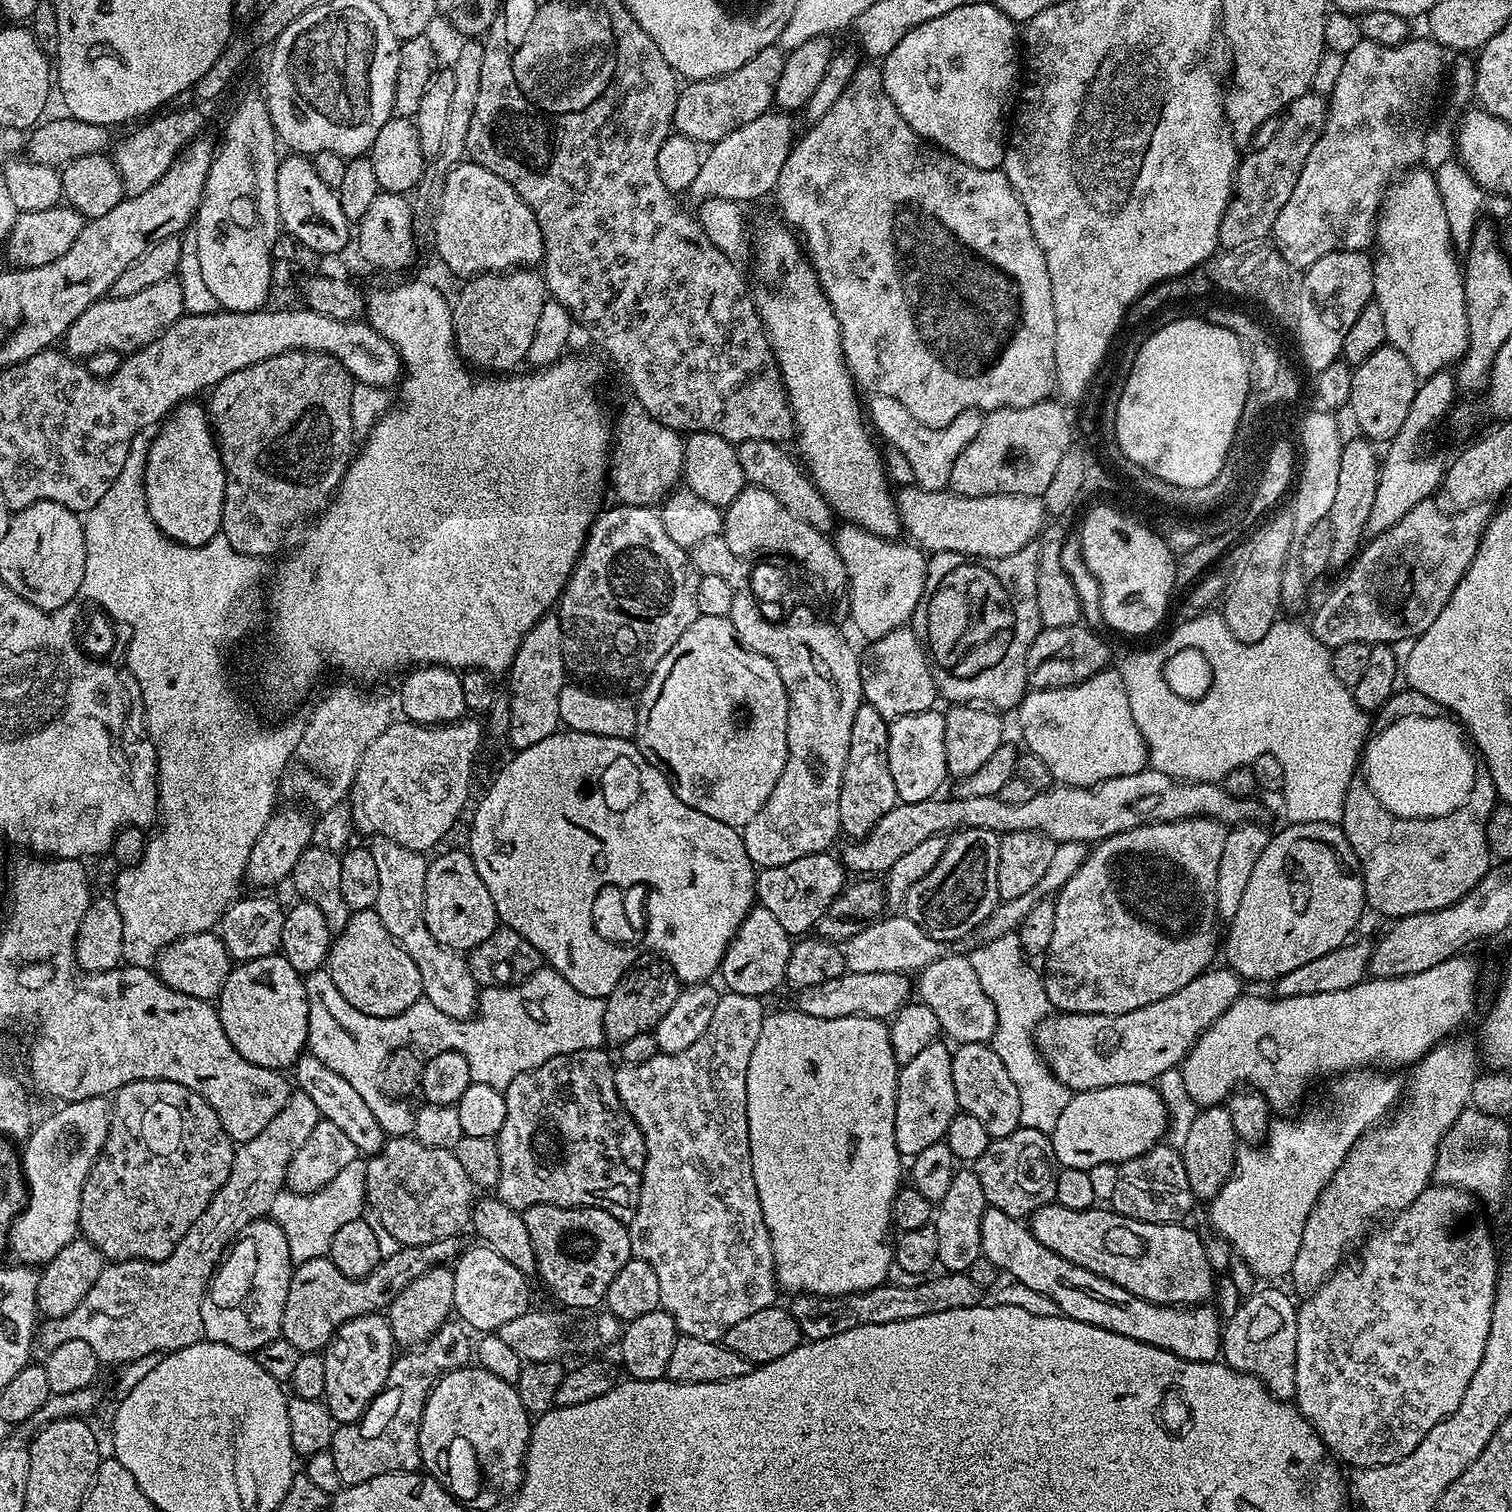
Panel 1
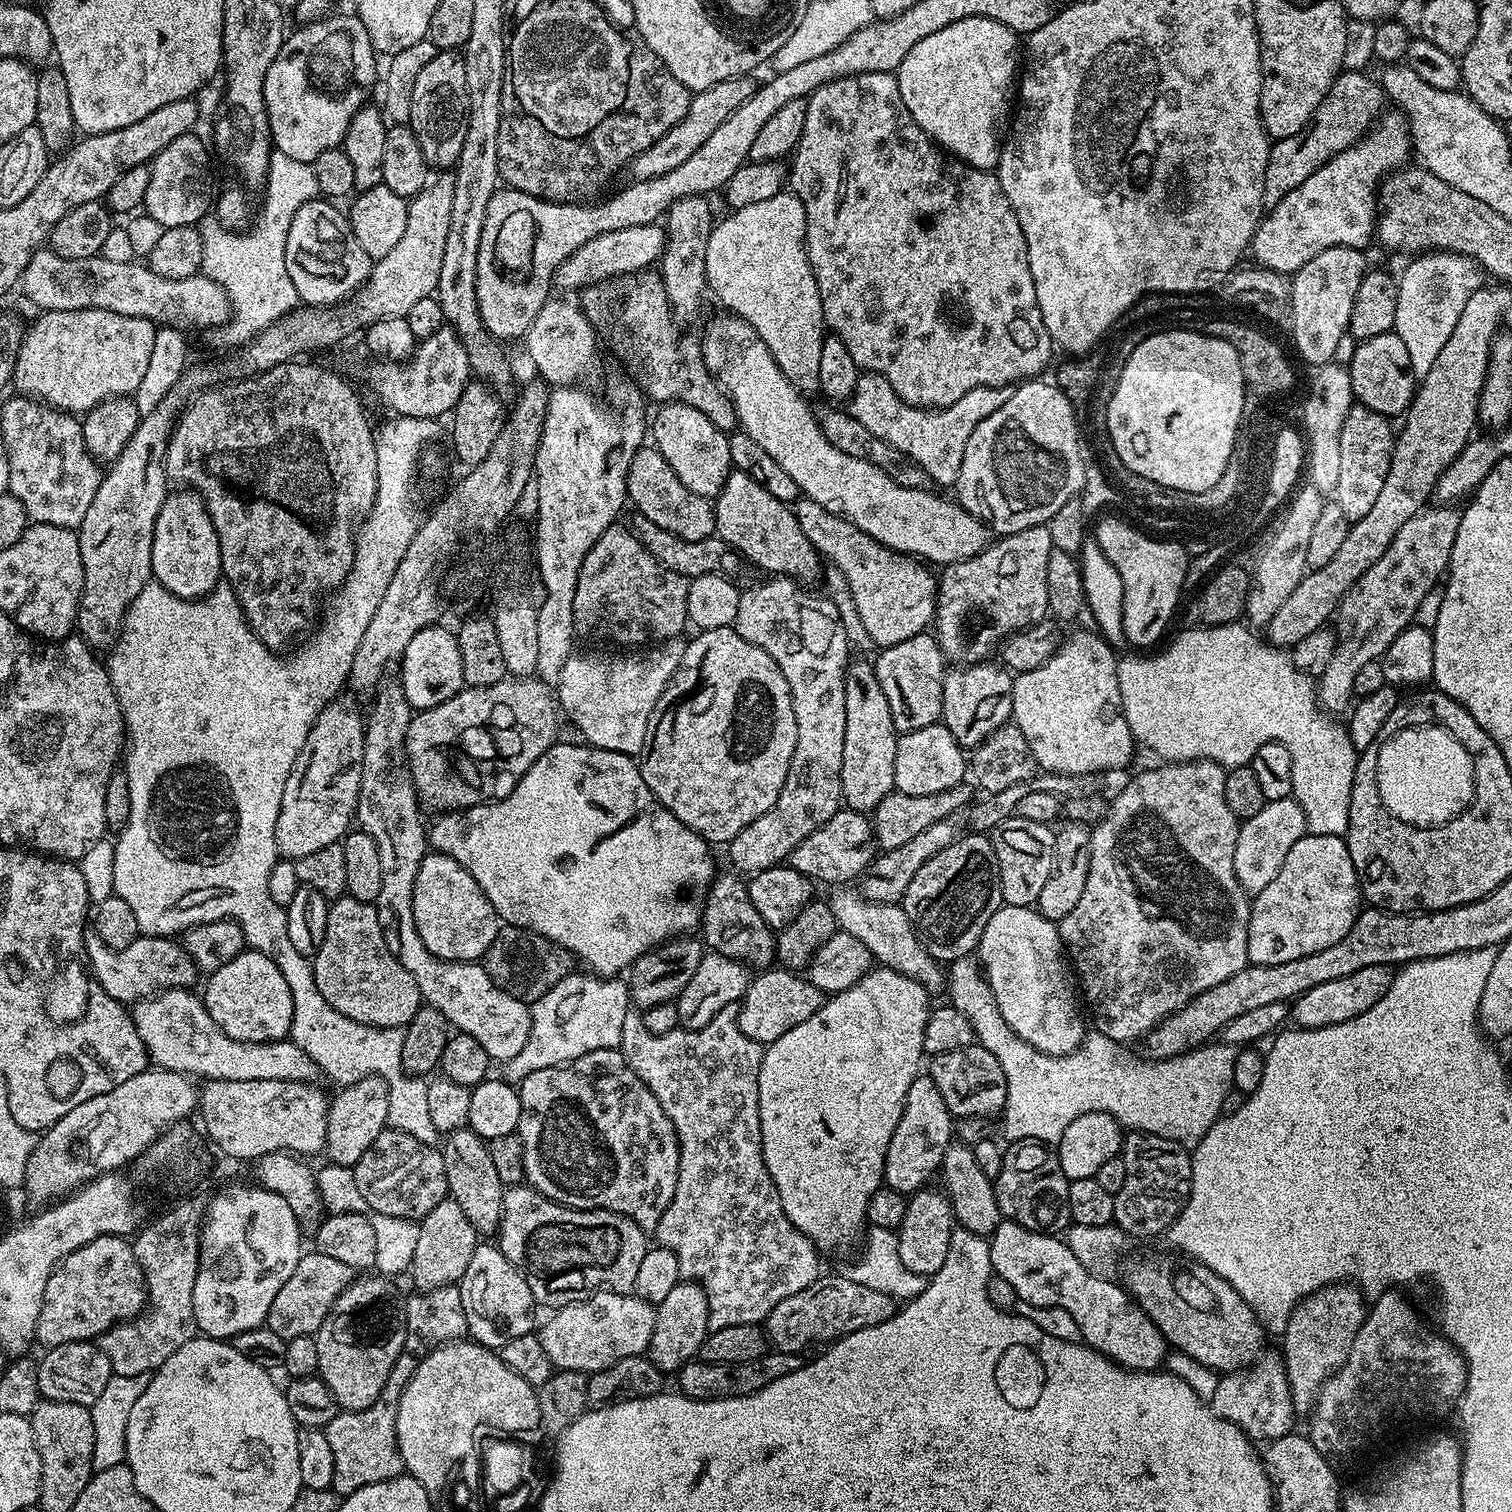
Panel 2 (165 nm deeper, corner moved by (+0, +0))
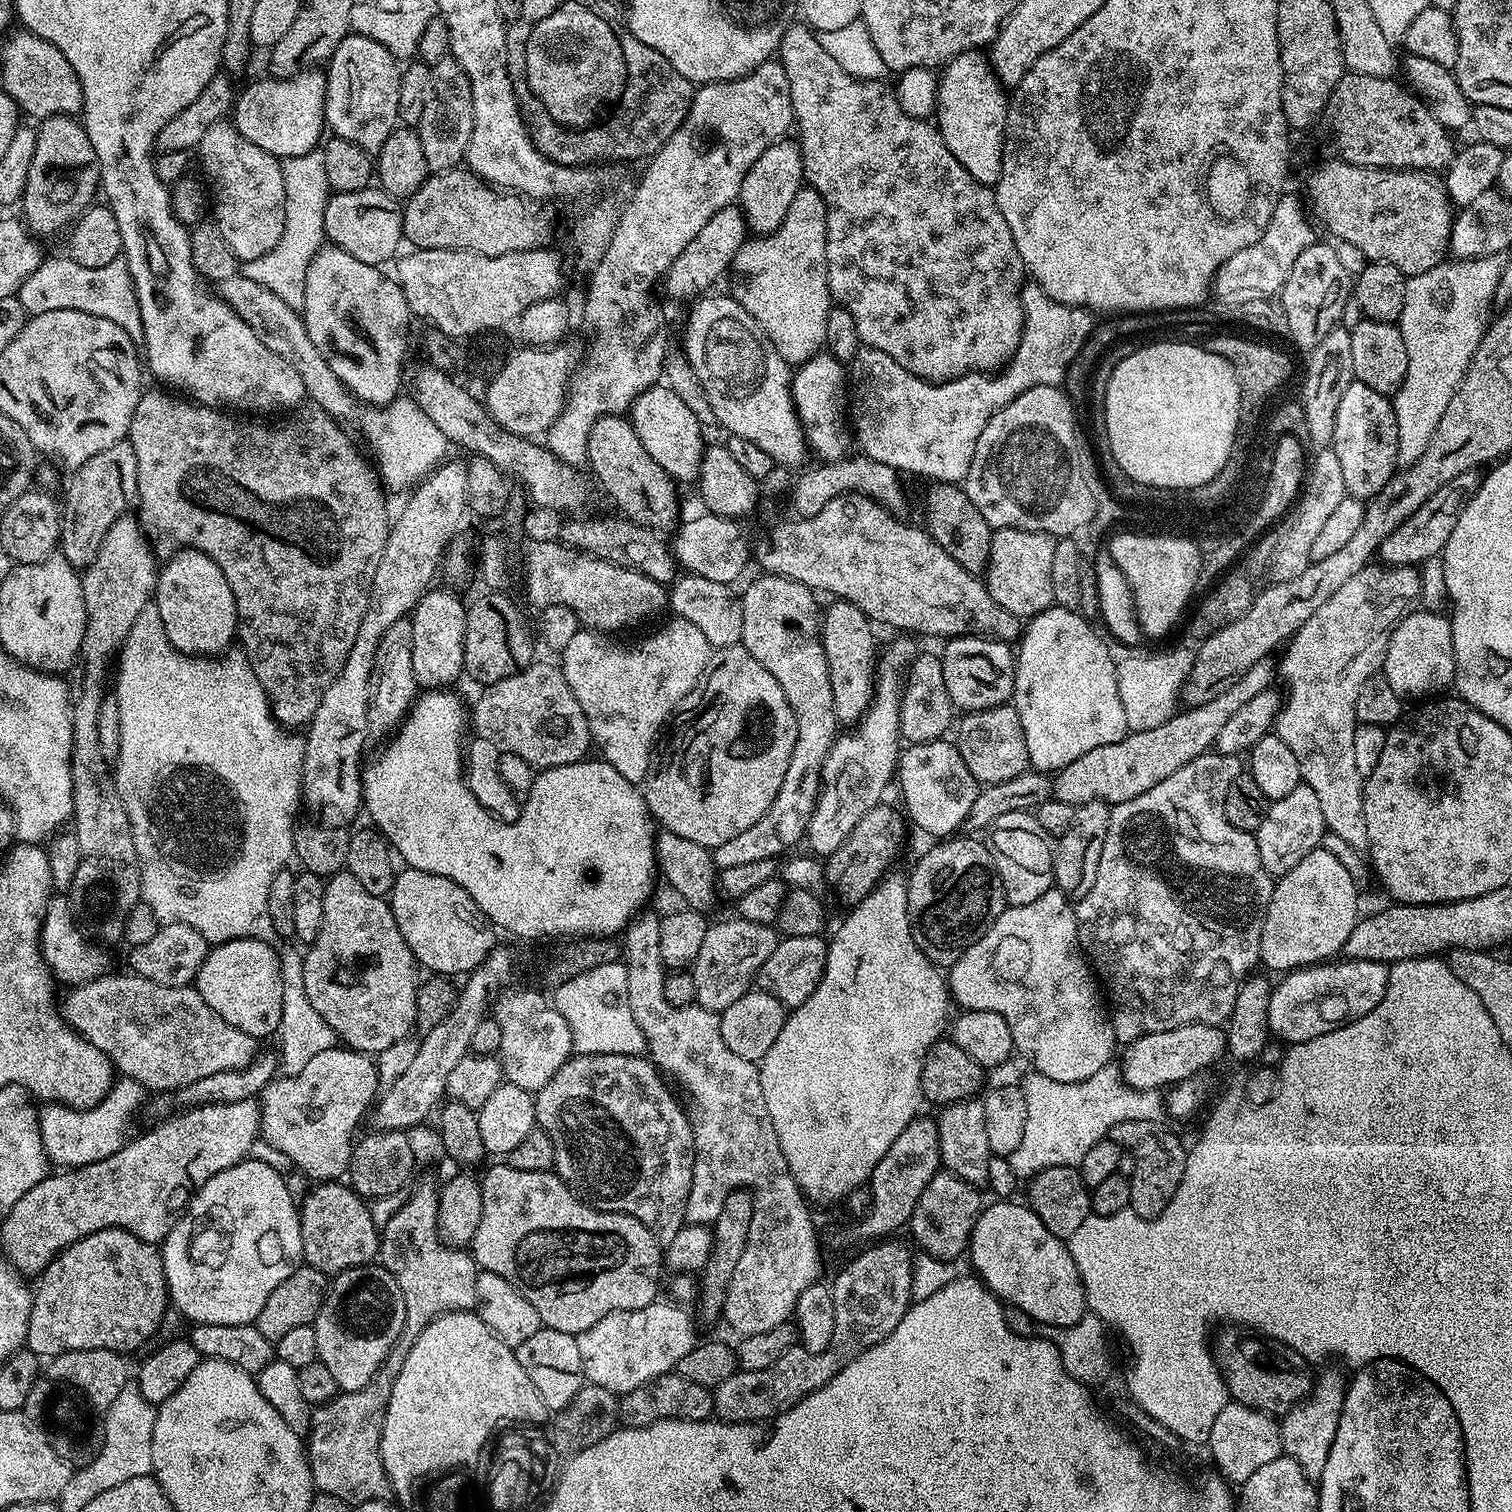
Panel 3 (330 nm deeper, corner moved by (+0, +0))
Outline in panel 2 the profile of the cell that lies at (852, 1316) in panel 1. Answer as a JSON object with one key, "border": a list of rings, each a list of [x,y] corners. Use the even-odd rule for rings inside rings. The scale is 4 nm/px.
{"border":[[[821,1274],[813,1284],[806,1286],[806,1290],[798,1290],[798,1294],[782,1298],[782,1302],[778,1302],[778,1306],[774,1306],[774,1310],[770,1310],[763,1320],[762,1327],[769,1345],[775,1351],[800,1354],[815,1340],[835,1342],[841,1336],[886,1322],[897,1311],[898,1300],[890,1294],[872,1290],[843,1274]]]}

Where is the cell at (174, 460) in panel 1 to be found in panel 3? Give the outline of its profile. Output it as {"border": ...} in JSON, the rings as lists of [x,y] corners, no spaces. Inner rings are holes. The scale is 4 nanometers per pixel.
{"border":[[[182,548],[163,561],[156,577],[154,602],[158,606],[170,646],[174,646],[182,655],[216,658],[233,647],[238,636],[238,621],[230,582],[226,582],[226,574],[222,574],[220,567],[196,548]]]}

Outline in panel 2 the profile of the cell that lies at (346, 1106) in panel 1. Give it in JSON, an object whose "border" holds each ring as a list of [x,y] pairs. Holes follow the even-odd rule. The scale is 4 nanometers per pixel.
{"border":[[[169,988],[151,998],[131,1005],[132,1021],[155,1067],[183,1072],[189,1078],[204,1076],[205,1081],[270,1082],[271,1080],[315,1081],[320,1068],[290,1038],[274,1042],[238,1042],[223,1032],[210,1018],[203,999],[186,988]]]}

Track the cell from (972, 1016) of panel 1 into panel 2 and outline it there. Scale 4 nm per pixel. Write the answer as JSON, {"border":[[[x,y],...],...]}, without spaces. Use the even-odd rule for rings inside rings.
{"border":[[[844,886],[830,896],[830,903],[834,910],[834,918],[839,931],[846,934],[854,934],[870,950],[873,961],[879,962],[883,967],[894,970],[918,982],[929,990],[943,989],[946,984],[946,972],[938,961],[924,949],[924,943],[916,935],[908,916],[904,913],[900,904],[883,904],[868,900],[863,891],[852,889],[852,886]]]}

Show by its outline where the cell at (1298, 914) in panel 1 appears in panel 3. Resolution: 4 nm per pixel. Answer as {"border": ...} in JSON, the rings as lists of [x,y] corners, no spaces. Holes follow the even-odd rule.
{"border":[[[1322,846],[1306,854],[1306,858],[1302,858],[1302,862],[1294,866],[1294,870],[1290,870],[1275,881],[1266,918],[1262,922],[1260,964],[1268,967],[1269,973],[1287,974],[1297,968],[1307,968],[1331,961],[1335,957],[1332,955],[1343,949],[1346,938],[1350,938],[1356,925],[1358,919],[1356,892],[1358,892],[1358,885],[1350,878],[1350,870],[1346,870],[1346,866],[1342,866],[1342,862],[1334,858],[1334,854],[1330,854]]]}

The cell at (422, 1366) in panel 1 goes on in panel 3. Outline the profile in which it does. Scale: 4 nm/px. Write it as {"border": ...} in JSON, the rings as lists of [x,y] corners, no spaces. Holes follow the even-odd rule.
{"border":[[[428,1180],[422,1181],[417,1188],[415,1186],[411,1189],[409,1200],[386,1222],[380,1234],[378,1263],[381,1268],[394,1274],[394,1282],[398,1282],[398,1290],[402,1290],[402,1302],[406,1302],[406,1322],[402,1326],[402,1334],[398,1334],[390,1354],[386,1354],[382,1366],[376,1371],[372,1381],[362,1386],[362,1390],[340,1392],[333,1400],[319,1405],[312,1413],[312,1426],[306,1437],[306,1451],[315,1491],[334,1494],[334,1498],[342,1498],[342,1502],[350,1506],[382,1500],[389,1495],[388,1475],[380,1453],[382,1426],[390,1402],[390,1390],[394,1390],[398,1370],[402,1370],[402,1362],[406,1362],[406,1354],[410,1354],[418,1334],[422,1334],[422,1330],[426,1330],[426,1326],[430,1326],[432,1320],[445,1316],[447,1312],[470,1312],[476,1306],[478,1265],[473,1260],[471,1251],[453,1248],[441,1240],[438,1230],[439,1201],[437,1185],[432,1185]]]}

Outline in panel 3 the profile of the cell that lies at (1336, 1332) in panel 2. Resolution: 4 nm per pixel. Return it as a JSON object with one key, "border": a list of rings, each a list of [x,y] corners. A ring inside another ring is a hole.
{"border":[[[1324,1372],[1320,1377],[1315,1377],[1312,1391],[1283,1413],[1279,1421],[1283,1455],[1298,1462],[1298,1466],[1302,1466],[1302,1474],[1306,1474],[1313,1482],[1319,1481],[1322,1470],[1326,1470],[1326,1458],[1330,1458],[1330,1446],[1338,1430],[1338,1418],[1344,1405],[1345,1391],[1346,1380],[1336,1372]]]}

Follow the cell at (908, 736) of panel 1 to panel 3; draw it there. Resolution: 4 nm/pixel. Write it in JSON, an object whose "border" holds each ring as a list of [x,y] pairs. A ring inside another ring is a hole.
{"border":[[[948,738],[921,744],[909,743],[900,754],[898,784],[899,780],[900,796],[904,799],[903,811],[907,819],[911,823],[913,820],[926,835],[936,836],[932,838],[948,838],[959,833],[956,831],[965,827],[970,810],[974,806],[974,798],[978,798],[981,790],[974,774],[966,770],[962,754]]]}

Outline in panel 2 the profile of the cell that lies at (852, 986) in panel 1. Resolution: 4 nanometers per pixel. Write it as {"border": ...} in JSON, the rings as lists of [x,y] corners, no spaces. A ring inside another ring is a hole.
{"border":[[[779,966],[769,967],[751,977],[743,1000],[739,1001],[736,1013],[736,1025],[752,1038],[754,1042],[765,1046],[773,1044],[786,1030],[794,1030],[798,1022],[806,1022],[810,1014],[817,1012],[826,999],[825,993],[818,990],[803,975]]]}

